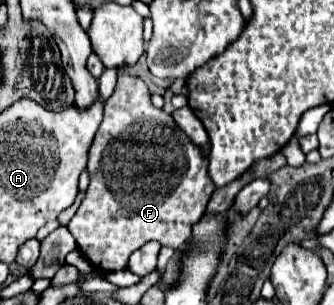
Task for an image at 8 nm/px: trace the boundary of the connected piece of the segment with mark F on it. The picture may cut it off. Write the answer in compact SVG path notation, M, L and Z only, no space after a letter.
M121 74L115 92L105 104L103 122L89 150L87 168L91 174L91 184L87 188L83 204L79 206L67 228L87 260L91 260L91 264L103 272L125 270L131 252L151 240L179 248L191 236L191 228L201 220L207 202L215 190L215 184L207 174L207 166L207 156L197 144L187 138L173 116L151 104L147 84L137 76Z

